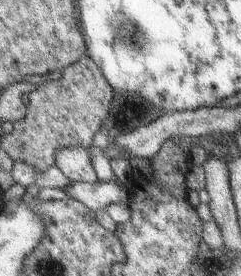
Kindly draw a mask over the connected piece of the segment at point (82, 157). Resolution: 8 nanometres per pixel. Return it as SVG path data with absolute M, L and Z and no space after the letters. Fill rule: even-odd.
M68 146L58 150L54 158L55 166L70 182L96 182L87 147Z

